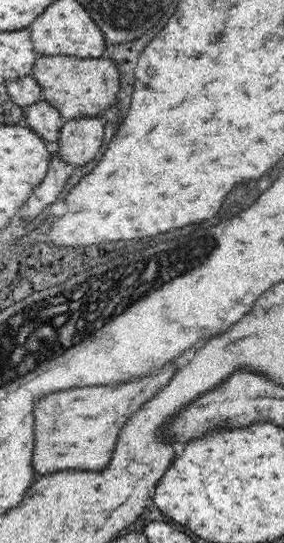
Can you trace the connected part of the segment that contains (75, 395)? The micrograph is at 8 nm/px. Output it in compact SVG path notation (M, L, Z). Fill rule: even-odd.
M168 364L162 368L158 376L148 376L138 382L122 384L122 386L86 386L86 388L74 388L66 392L48 394L40 402L36 402L34 416L36 416L36 450L32 464L34 468L42 472L58 472L58 470L104 470L106 462L110 462L110 454L114 452L114 442L118 440L118 430L126 424L126 420L142 406L146 400L150 400L154 394L158 394L160 388L170 382L174 376L176 366Z

